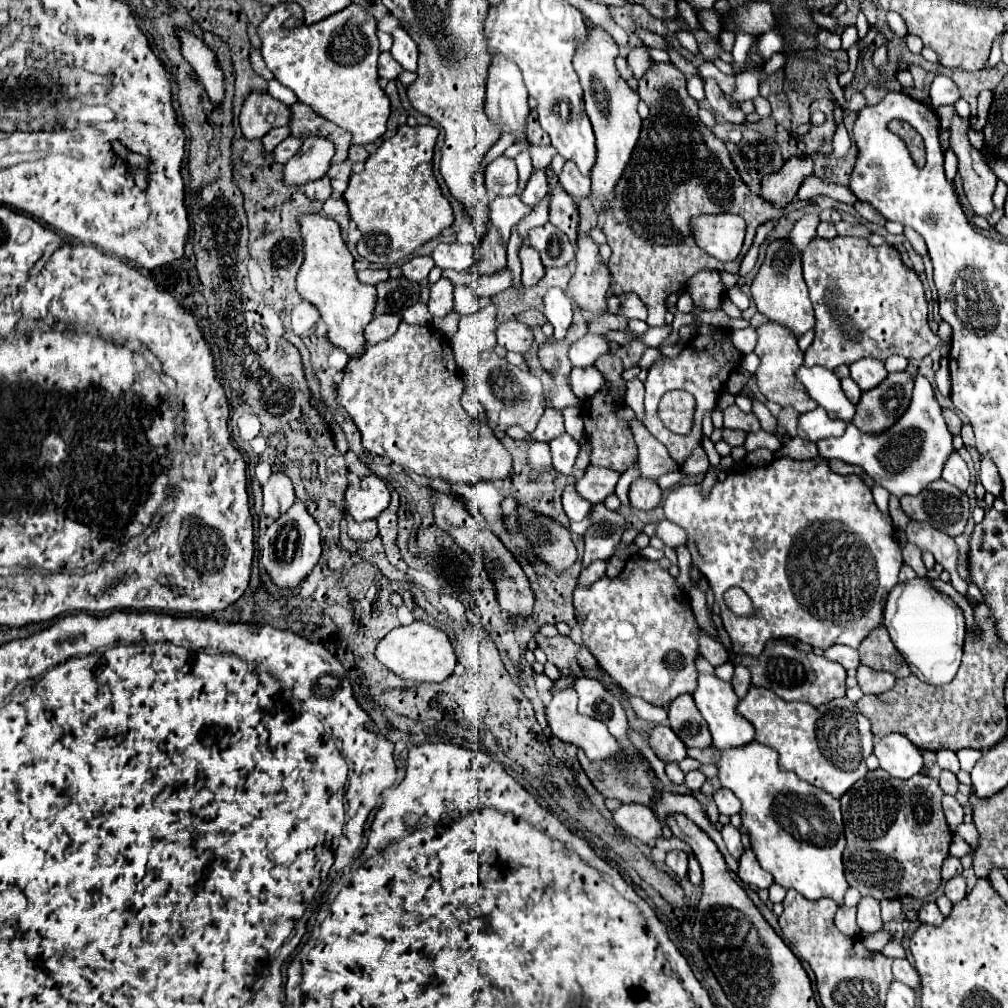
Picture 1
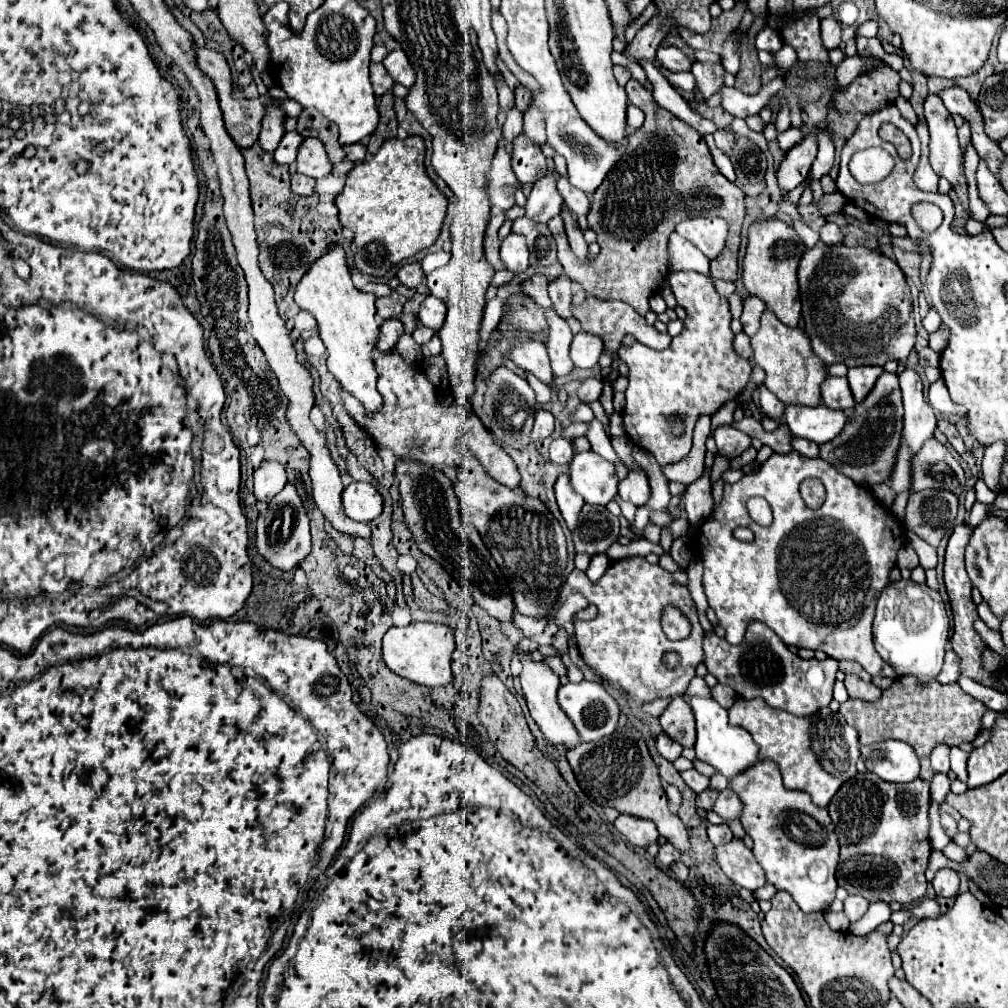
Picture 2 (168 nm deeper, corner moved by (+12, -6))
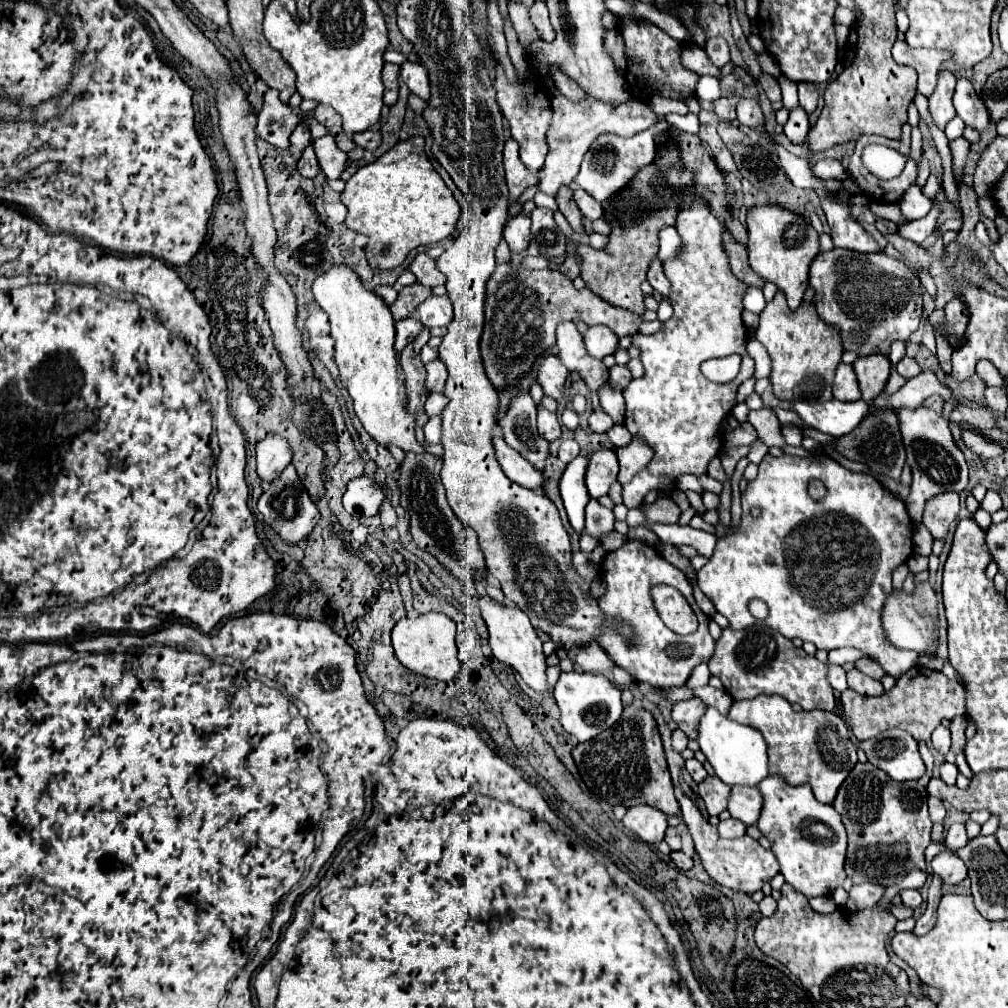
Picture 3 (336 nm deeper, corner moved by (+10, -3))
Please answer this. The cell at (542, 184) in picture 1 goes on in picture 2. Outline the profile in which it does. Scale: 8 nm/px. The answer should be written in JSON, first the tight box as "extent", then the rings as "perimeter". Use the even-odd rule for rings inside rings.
{"extent":[513,134,547,186],"perimeter":[[[523,134],[515,138],[513,142],[513,172],[521,186],[533,184],[535,180],[541,180],[547,174],[545,156],[541,154],[541,148],[529,142]]]}

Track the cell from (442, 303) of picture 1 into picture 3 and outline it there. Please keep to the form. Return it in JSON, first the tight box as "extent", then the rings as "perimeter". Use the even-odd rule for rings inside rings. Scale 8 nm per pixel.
{"extent":[417,295,453,329],"perimeter":[[[431,295],[427,301],[423,301],[417,307],[417,317],[429,329],[431,327],[447,327],[451,323],[451,319],[453,319],[453,307],[451,307],[449,297]]]}

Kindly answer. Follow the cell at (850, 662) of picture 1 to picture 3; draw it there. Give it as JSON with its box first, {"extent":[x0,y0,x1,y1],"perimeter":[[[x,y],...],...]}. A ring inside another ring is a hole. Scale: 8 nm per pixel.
{"extent":[855,659,885,679],"perimeter":[[[859,659],[855,663],[855,667],[861,669],[865,675],[869,675],[873,679],[881,679],[885,675],[885,671],[881,671],[881,667],[877,665],[877,661],[873,661],[873,659]]]}

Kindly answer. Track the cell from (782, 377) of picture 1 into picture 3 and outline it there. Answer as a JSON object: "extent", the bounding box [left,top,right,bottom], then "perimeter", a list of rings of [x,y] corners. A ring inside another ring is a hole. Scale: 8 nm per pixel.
{"extent":[755,291,841,401],"perimeter":[[[781,291],[775,293],[773,301],[767,303],[765,311],[759,315],[759,327],[755,331],[757,341],[761,341],[769,357],[773,361],[773,373],[771,373],[771,383],[775,389],[775,395],[783,401],[829,401],[833,399],[831,395],[831,385],[833,377],[837,371],[837,365],[841,363],[841,337],[837,337],[837,329],[833,325],[825,325],[821,321],[813,301],[811,303],[801,303],[797,311],[791,311],[787,307],[785,295]]]}

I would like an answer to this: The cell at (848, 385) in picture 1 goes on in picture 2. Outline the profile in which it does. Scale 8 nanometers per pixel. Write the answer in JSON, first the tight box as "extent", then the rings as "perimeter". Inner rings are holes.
{"extent":[821,378,855,412],"perimeter":[[[825,378],[825,382],[821,384],[821,398],[823,404],[831,410],[849,412],[855,406],[847,378]]]}

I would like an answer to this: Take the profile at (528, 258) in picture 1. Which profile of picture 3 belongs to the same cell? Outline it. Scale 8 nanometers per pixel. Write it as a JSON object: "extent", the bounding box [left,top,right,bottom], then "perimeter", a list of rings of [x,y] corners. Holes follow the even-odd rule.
{"extent":[503,215,531,253],"perimeter":[[[515,215],[511,217],[505,227],[503,227],[503,239],[507,241],[509,249],[513,253],[521,253],[523,249],[527,249],[529,245],[529,227],[531,227],[531,221],[529,221],[529,215]]]}

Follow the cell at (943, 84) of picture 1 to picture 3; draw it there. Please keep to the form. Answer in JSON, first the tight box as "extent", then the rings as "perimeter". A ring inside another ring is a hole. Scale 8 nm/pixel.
{"extent":[953,77,989,131],"perimeter":[[[961,77],[955,87],[953,95],[953,105],[957,109],[957,115],[965,121],[965,125],[971,125],[979,131],[985,131],[989,125],[989,115],[983,105],[983,101],[977,97],[973,85],[969,79]]]}

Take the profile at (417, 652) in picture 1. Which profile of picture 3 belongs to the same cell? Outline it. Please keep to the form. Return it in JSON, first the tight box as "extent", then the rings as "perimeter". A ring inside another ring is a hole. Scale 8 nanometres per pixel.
{"extent":[391,613,461,681],"perimeter":[[[425,613],[413,619],[403,617],[393,627],[391,637],[393,637],[395,655],[401,661],[401,665],[405,665],[417,675],[449,681],[461,669],[461,661],[457,657],[457,643],[455,643],[455,623],[443,613]]]}

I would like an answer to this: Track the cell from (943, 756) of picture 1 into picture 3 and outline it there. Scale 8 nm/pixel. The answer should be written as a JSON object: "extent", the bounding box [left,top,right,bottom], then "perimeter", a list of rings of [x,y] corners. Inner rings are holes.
{"extent":[931,725,951,755],"perimeter":[[[939,725],[939,727],[933,731],[933,735],[931,735],[931,743],[933,743],[933,747],[935,747],[939,753],[947,755],[949,749],[951,749],[951,733],[949,733],[949,729],[943,727],[943,725]]]}

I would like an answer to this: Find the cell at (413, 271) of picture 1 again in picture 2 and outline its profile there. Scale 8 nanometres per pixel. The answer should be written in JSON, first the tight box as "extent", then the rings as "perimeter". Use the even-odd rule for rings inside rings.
{"extent":[397,262,423,288],"perimeter":[[[409,262],[409,264],[401,266],[399,272],[397,272],[397,278],[399,278],[401,284],[405,284],[409,288],[417,288],[421,284],[421,278],[423,278],[421,264],[419,262]]]}

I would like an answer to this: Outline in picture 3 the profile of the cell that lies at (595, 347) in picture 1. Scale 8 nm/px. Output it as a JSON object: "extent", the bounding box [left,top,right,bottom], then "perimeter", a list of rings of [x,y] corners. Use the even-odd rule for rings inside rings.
{"extent":[583,327,619,359],"perimeter":[[[589,327],[583,335],[587,351],[595,359],[603,359],[605,355],[613,355],[619,349],[619,337],[609,327]]]}

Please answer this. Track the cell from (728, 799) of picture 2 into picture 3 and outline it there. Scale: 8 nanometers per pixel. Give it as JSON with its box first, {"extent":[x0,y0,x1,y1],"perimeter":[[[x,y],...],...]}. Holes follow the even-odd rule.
{"extent":[729,787,761,825],"perimeter":[[[733,787],[729,807],[731,817],[743,821],[745,825],[755,825],[761,815],[761,793],[757,787]]]}

